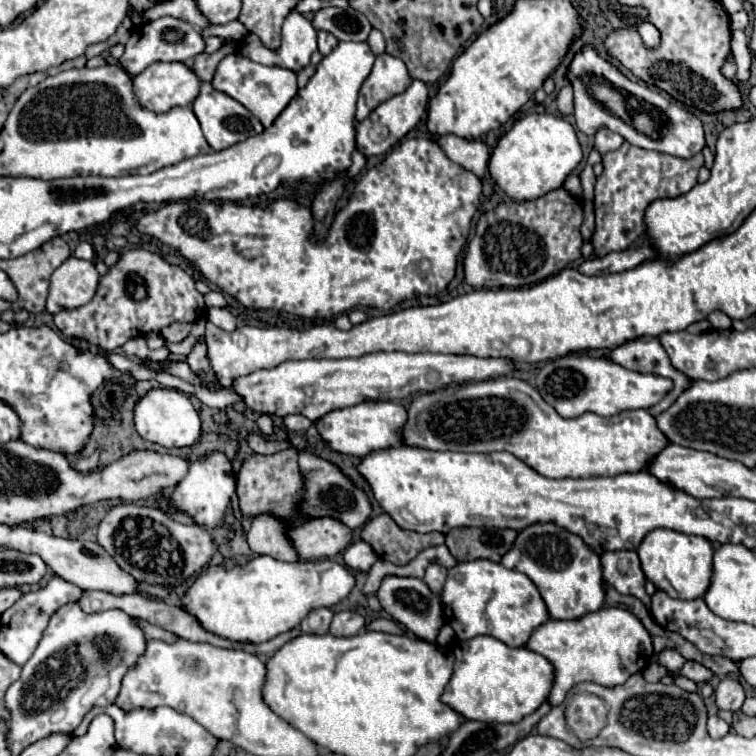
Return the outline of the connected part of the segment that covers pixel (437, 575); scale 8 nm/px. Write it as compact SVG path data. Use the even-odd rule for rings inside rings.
M431 564L425 572L425 584L431 588L431 592L435 594L441 594L443 590L443 584L445 584L445 578L447 578L447 568L443 566L437 566L437 564Z

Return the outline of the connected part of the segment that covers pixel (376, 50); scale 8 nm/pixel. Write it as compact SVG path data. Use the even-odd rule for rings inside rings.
M373 30L367 38L367 44L371 46L373 54L383 54L385 52L385 40L383 40L383 34L379 34L379 30Z

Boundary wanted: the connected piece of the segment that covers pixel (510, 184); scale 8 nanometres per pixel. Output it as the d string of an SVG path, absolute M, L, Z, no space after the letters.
M529 114L497 142L489 156L489 174L493 182L513 200L525 202L563 186L565 178L577 168L583 152L573 126L553 114Z

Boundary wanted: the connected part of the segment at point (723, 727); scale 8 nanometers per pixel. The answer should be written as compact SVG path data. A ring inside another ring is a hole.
M709 716L709 720L707 720L707 732L709 732L711 738L723 738L729 732L729 726L719 716Z

